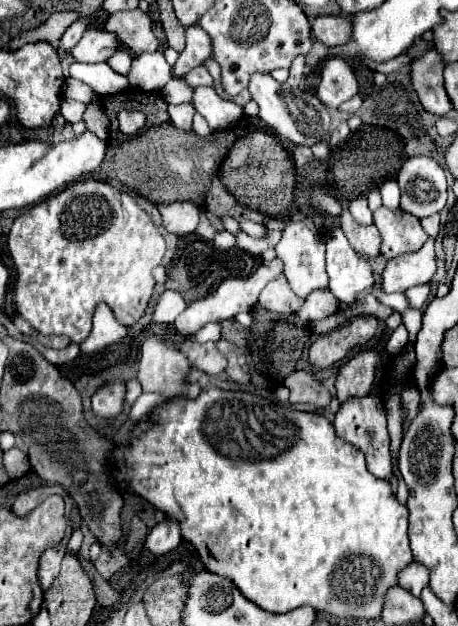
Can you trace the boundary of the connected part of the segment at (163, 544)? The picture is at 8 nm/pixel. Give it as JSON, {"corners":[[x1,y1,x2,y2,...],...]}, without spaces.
{"corners":[[165,518,163,522,159,522,147,536,145,546,147,550,151,550,153,554,167,554,171,550,175,550,181,542,181,524,175,518]]}

